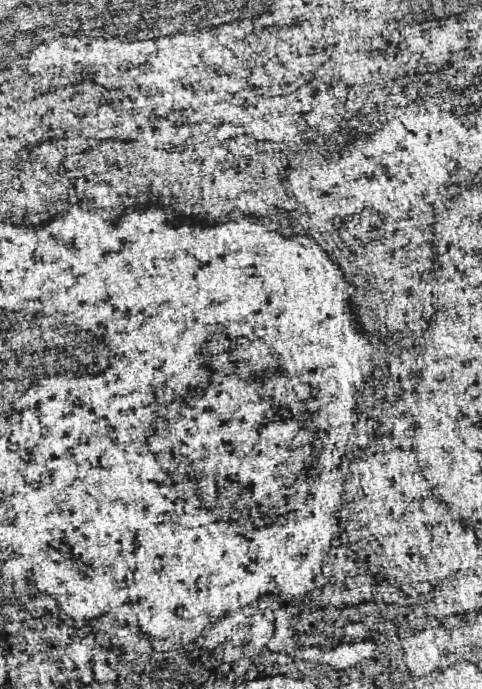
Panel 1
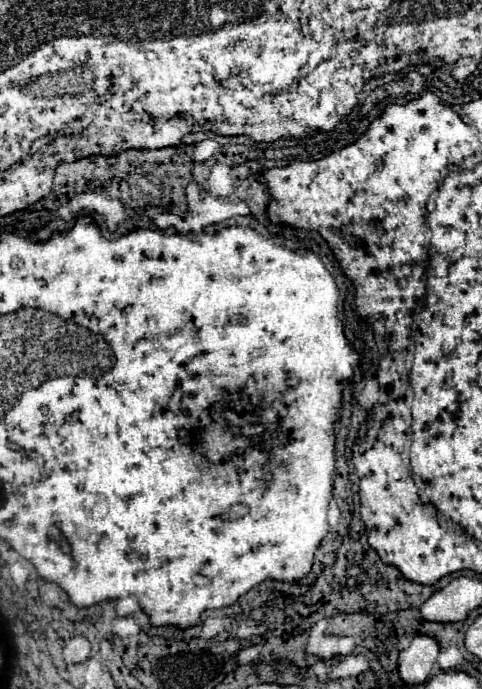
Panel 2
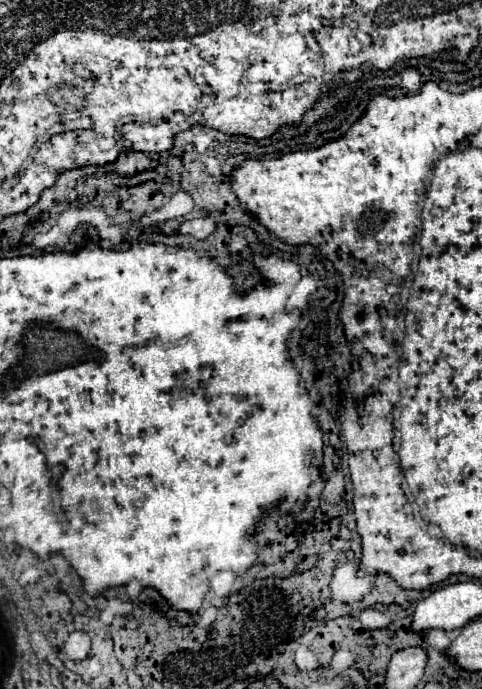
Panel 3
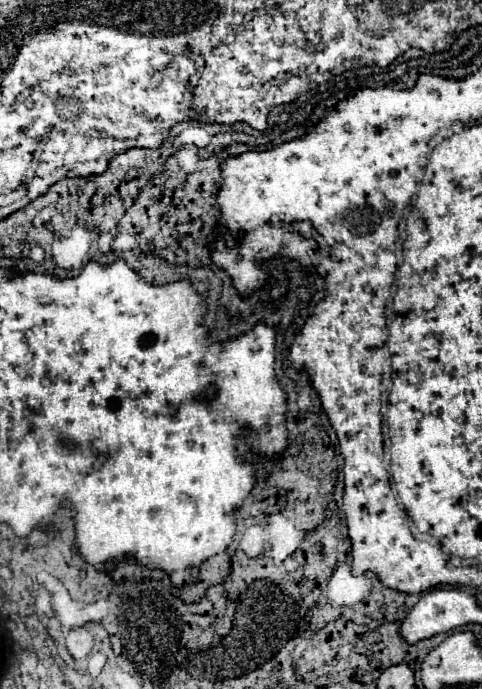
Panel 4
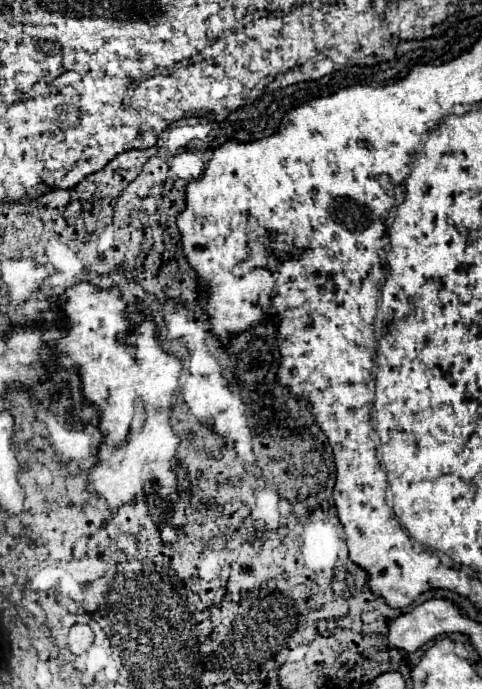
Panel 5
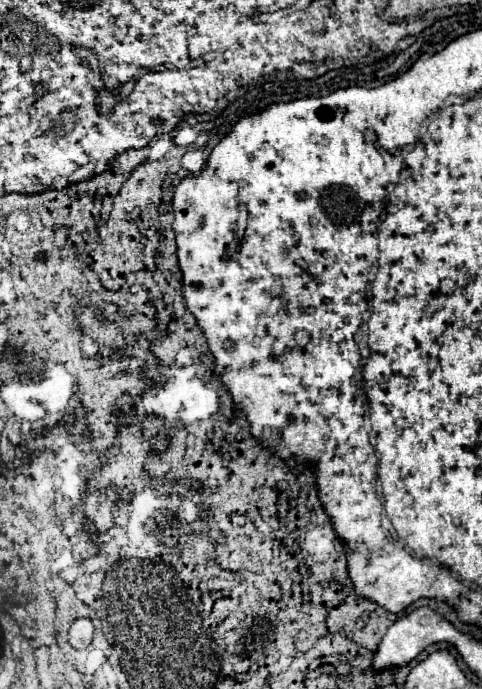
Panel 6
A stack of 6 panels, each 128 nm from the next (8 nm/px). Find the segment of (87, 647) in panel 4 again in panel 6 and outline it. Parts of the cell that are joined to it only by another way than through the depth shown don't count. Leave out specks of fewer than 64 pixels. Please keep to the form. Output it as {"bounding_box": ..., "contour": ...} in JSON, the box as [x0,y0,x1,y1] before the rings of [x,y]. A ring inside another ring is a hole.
{"bounding_box":[68,618,94,648],"contour":[[[80,618],[70,626],[70,634],[68,634],[68,642],[74,648],[86,648],[92,642],[92,634],[94,634],[94,626],[92,620],[88,618]]]}

